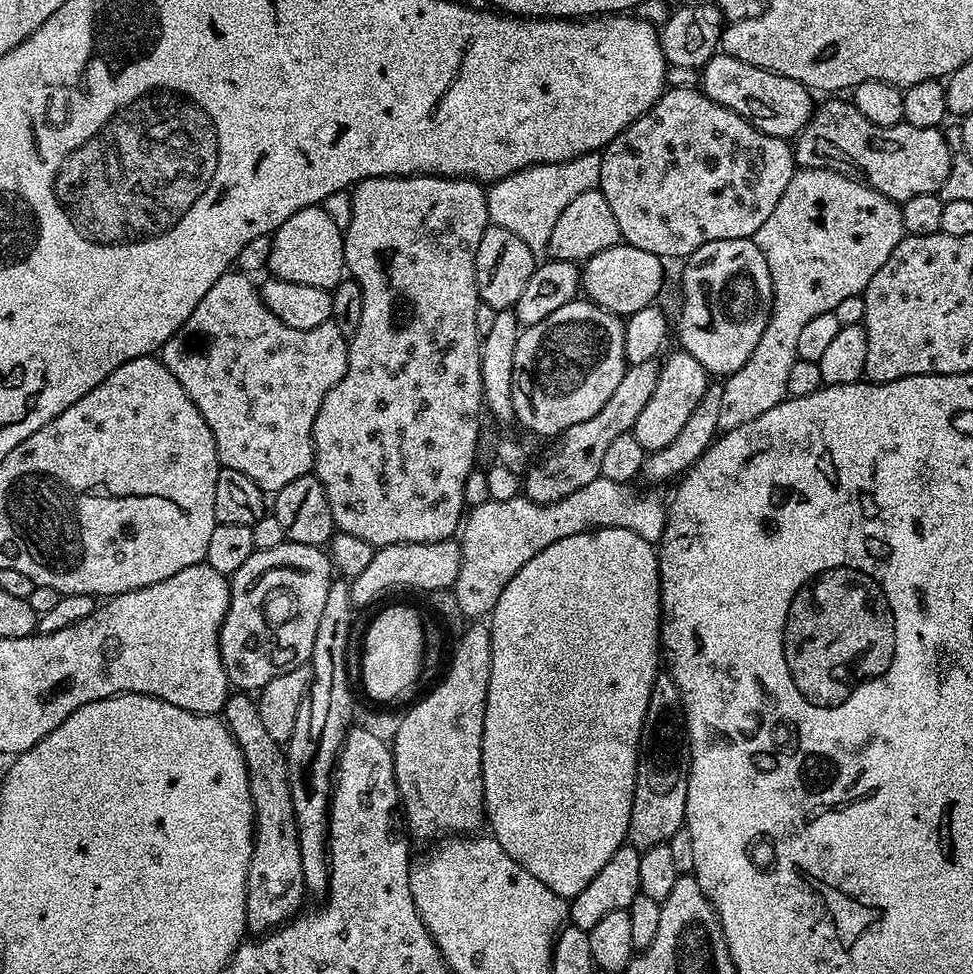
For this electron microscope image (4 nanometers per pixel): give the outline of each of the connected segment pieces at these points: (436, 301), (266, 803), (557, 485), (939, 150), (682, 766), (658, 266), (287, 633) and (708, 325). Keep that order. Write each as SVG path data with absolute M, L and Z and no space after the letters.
M371 176L355 185L352 196L352 213L348 216L348 228L343 229L344 234L344 266L350 273L351 279L358 282L362 290L362 322L358 330L348 340L348 365L346 374L335 384L322 398L322 406L314 418L314 430L312 431L312 441L314 442L314 454L316 463L314 465L314 475L322 482L326 490L326 502L330 506L330 514L334 518L337 529L346 534L354 534L354 538L362 538L362 542L371 544L373 549L379 550L391 544L437 544L443 540L451 540L461 531L462 517L466 512L466 505L463 498L463 487L466 485L466 478L472 470L477 467L476 447L480 444L480 412L482 416L482 405L484 403L484 391L482 390L482 370L480 369L480 342L478 326L474 318L478 315L480 305L480 295L476 285L476 255L478 254L478 242L482 242L482 234L490 226L488 218L488 194L483 183L459 176Z
M229 695L224 704L222 719L232 731L232 737L244 755L252 809L256 812L252 853L248 855L244 923L249 933L263 934L287 924L305 907L306 889L302 878L298 826L288 781L288 757L282 745L274 742L274 738L270 738L269 732L262 727L262 718L258 718L258 706L251 695Z
M656 360L628 364L622 374L622 382L618 382L614 394L594 414L594 418L586 418L586 422L578 422L570 426L555 441L552 453L545 460L540 460L531 465L522 477L522 492L529 500L539 504L558 502L566 498L566 494L574 494L586 486L586 482L594 482L602 470L602 457L618 434L631 432L634 422L638 422L638 414L642 414L646 402L650 402L650 394L654 394L654 386L658 382L660 364Z
M828 98L813 111L807 126L794 140L794 155L800 168L813 167L812 148L833 148L845 156L859 175L882 195L897 202L918 194L939 193L946 174L950 174L952 151L940 128L919 128L903 122L883 128L862 118L851 102Z
M670 674L657 675L650 690L644 732L640 736L640 757L636 763L636 785L627 843L641 850L667 844L676 831L685 827L689 759L680 691Z
M623 242L615 244L613 248L602 250L589 260L583 261L583 295L598 307L613 312L615 316L627 318L630 314L634 314L634 310L642 310L646 306L657 303L656 295L659 294L660 287L664 284L664 264L665 261L661 257L650 254L650 250L638 250L638 246L630 246Z
M285 542L274 546L274 550L262 550L246 558L246 563L230 577L232 593L226 618L220 627L220 657L233 689L255 693L264 688L270 678L278 678L278 674L286 674L286 670L294 670L311 661L318 622L333 579L332 562L323 547Z
M726 238L706 242L683 261L684 273L680 276L680 344L683 351L689 352L708 373L716 378L727 378L746 366L746 358L754 354L758 338L766 330L772 313L774 286L770 278L770 266L762 258L755 239Z

